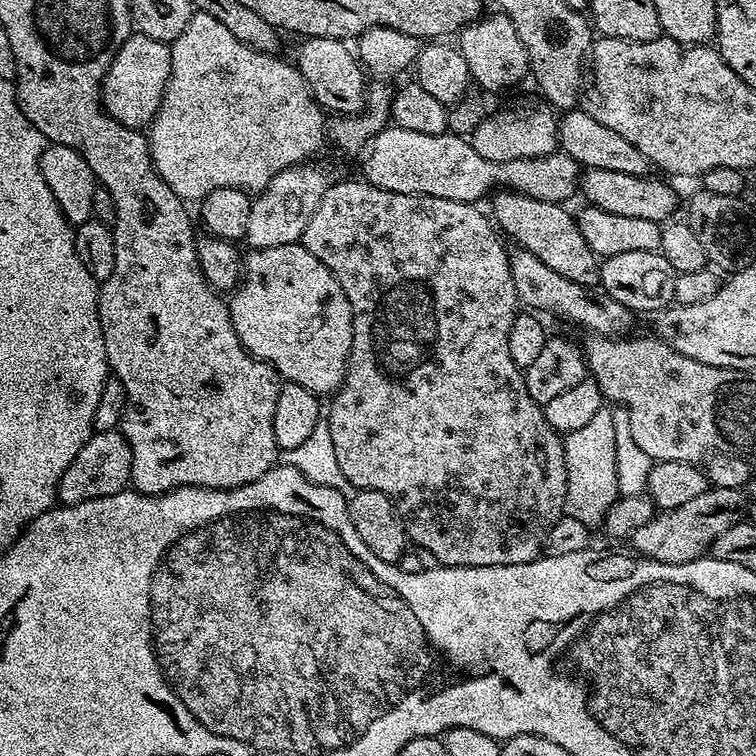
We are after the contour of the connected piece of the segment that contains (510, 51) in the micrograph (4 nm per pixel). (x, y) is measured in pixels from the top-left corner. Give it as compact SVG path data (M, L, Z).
M485 14L473 24L467 24L458 33L458 47L462 58L466 58L469 77L476 80L485 93L500 92L503 88L512 88L530 72L530 61L522 46L522 38L518 38L518 30L514 30L514 22L503 14Z

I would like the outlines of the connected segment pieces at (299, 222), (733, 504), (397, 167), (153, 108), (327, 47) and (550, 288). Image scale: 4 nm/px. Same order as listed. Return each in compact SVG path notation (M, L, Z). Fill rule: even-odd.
M305 162L282 170L282 174L274 177L253 199L250 222L246 222L244 235L249 249L286 246L297 243L303 237L306 222L310 222L310 214L314 214L330 183L330 177L324 172L319 172L314 165L315 163Z
M710 486L685 505L656 513L650 522L635 531L630 538L630 544L633 544L633 549L639 555L671 564L701 559L720 534L724 534L730 527L745 519L747 509L748 499L741 489Z
M389 126L372 137L367 152L363 179L394 194L450 198L454 202L476 204L484 195L487 197L497 188L520 192L542 202L564 204L575 192L577 195L582 184L580 163L559 150L544 157L516 158L504 162L486 161L475 150L471 139L454 136L449 131L442 134L417 134L415 130Z
M139 34L129 36L128 41L118 50L114 62L110 62L110 70L104 75L104 83L100 86L104 111L122 126L147 129L160 109L171 69L172 49L169 45Z
M309 36L301 44L304 45L294 57L294 63L300 69L316 103L332 114L355 114L361 111L366 99L366 72L357 53L351 47L348 49L345 41L334 38Z
M517 247L515 251L508 257L510 274L514 278L517 301L525 309L535 310L540 314L549 312L552 316L561 316L562 319L569 320L570 323L577 324L580 328L585 328L585 333L594 336L619 338L633 331L634 314L629 308L622 306L622 302L614 302L609 296L603 294L597 294L591 300L584 293L587 292L585 285L570 282L570 278L562 278L558 270L550 270L546 262L534 258L534 254L530 254L524 248Z

